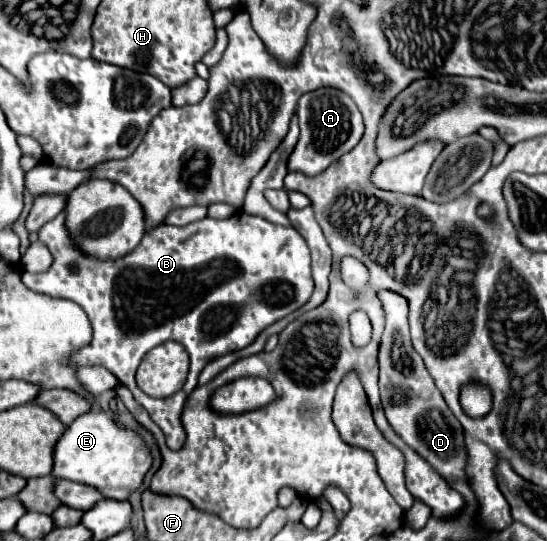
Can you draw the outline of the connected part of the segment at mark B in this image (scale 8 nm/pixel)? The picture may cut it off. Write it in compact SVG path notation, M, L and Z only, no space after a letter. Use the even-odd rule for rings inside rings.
M63 212L45 224L39 232L39 240L49 248L53 256L53 264L47 272L41 274L23 274L23 284L41 294L49 294L55 298L67 298L77 302L91 326L93 326L93 340L73 354L73 364L77 366L105 366L111 370L123 386L127 386L133 398L149 412L151 420L163 430L167 438L167 446L177 450L185 442L185 432L179 422L181 408L187 396L197 386L197 378L207 362L215 360L217 356L225 356L229 352L241 350L249 346L257 334L277 322L279 318L295 312L303 306L311 292L313 292L313 278L311 278L311 256L305 240L299 236L295 228L285 228L267 222L261 216L251 216L247 212L237 212L237 216L229 220L211 220L205 218L203 222L193 222L185 228L163 224L153 232L145 234L141 244L123 258L117 260L97 260L87 258L79 250L71 246L69 232L65 228ZM163 342L181 342L189 352L190 365L185 386L169 396L169 398L151 398L141 392L135 384L135 372L141 358L155 346Z

